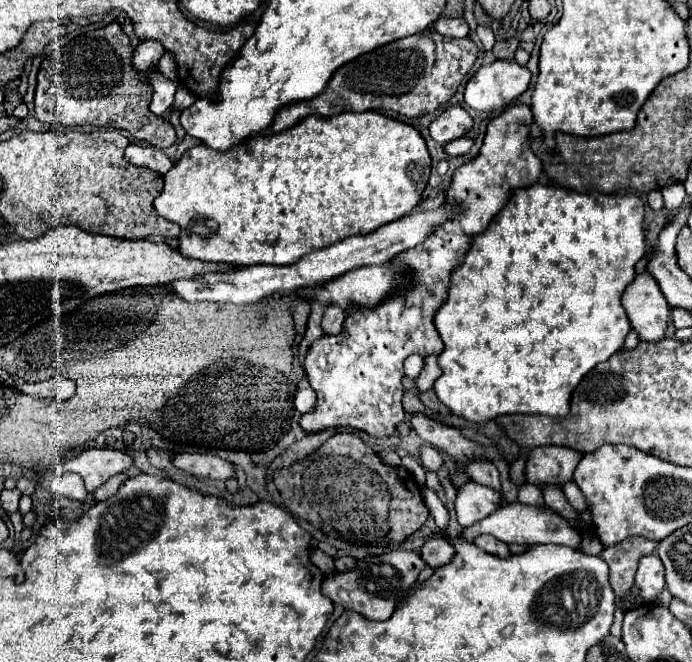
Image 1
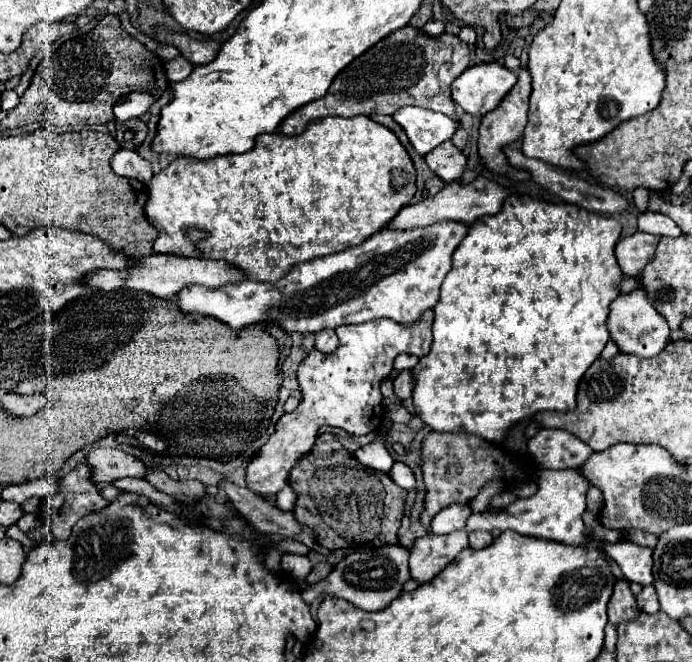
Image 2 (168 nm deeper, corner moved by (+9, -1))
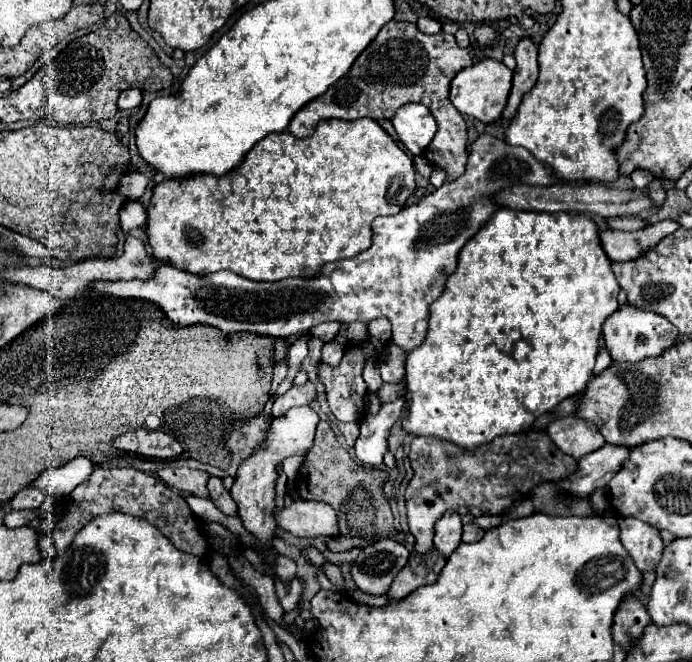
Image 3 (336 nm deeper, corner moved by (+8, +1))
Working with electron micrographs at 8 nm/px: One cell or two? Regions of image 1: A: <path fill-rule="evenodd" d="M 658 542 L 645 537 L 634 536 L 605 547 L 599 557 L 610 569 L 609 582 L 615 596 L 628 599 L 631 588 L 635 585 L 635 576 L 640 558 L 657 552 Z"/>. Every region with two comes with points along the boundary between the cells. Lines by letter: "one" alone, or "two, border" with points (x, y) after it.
A: one

